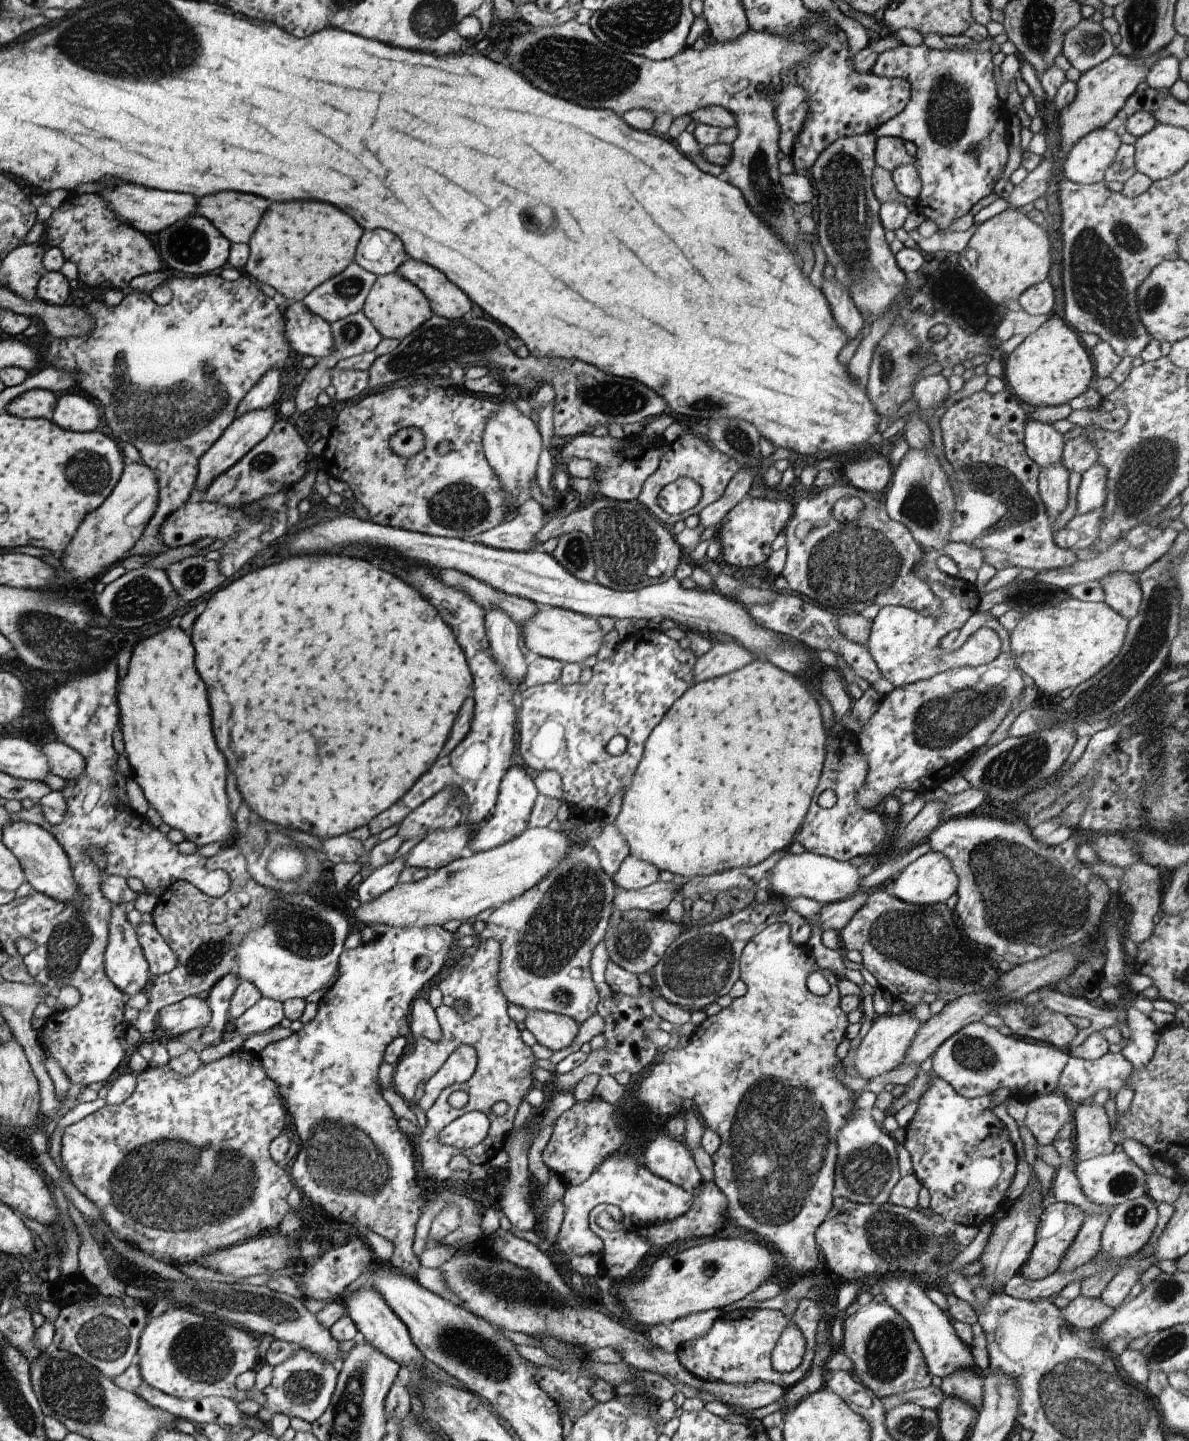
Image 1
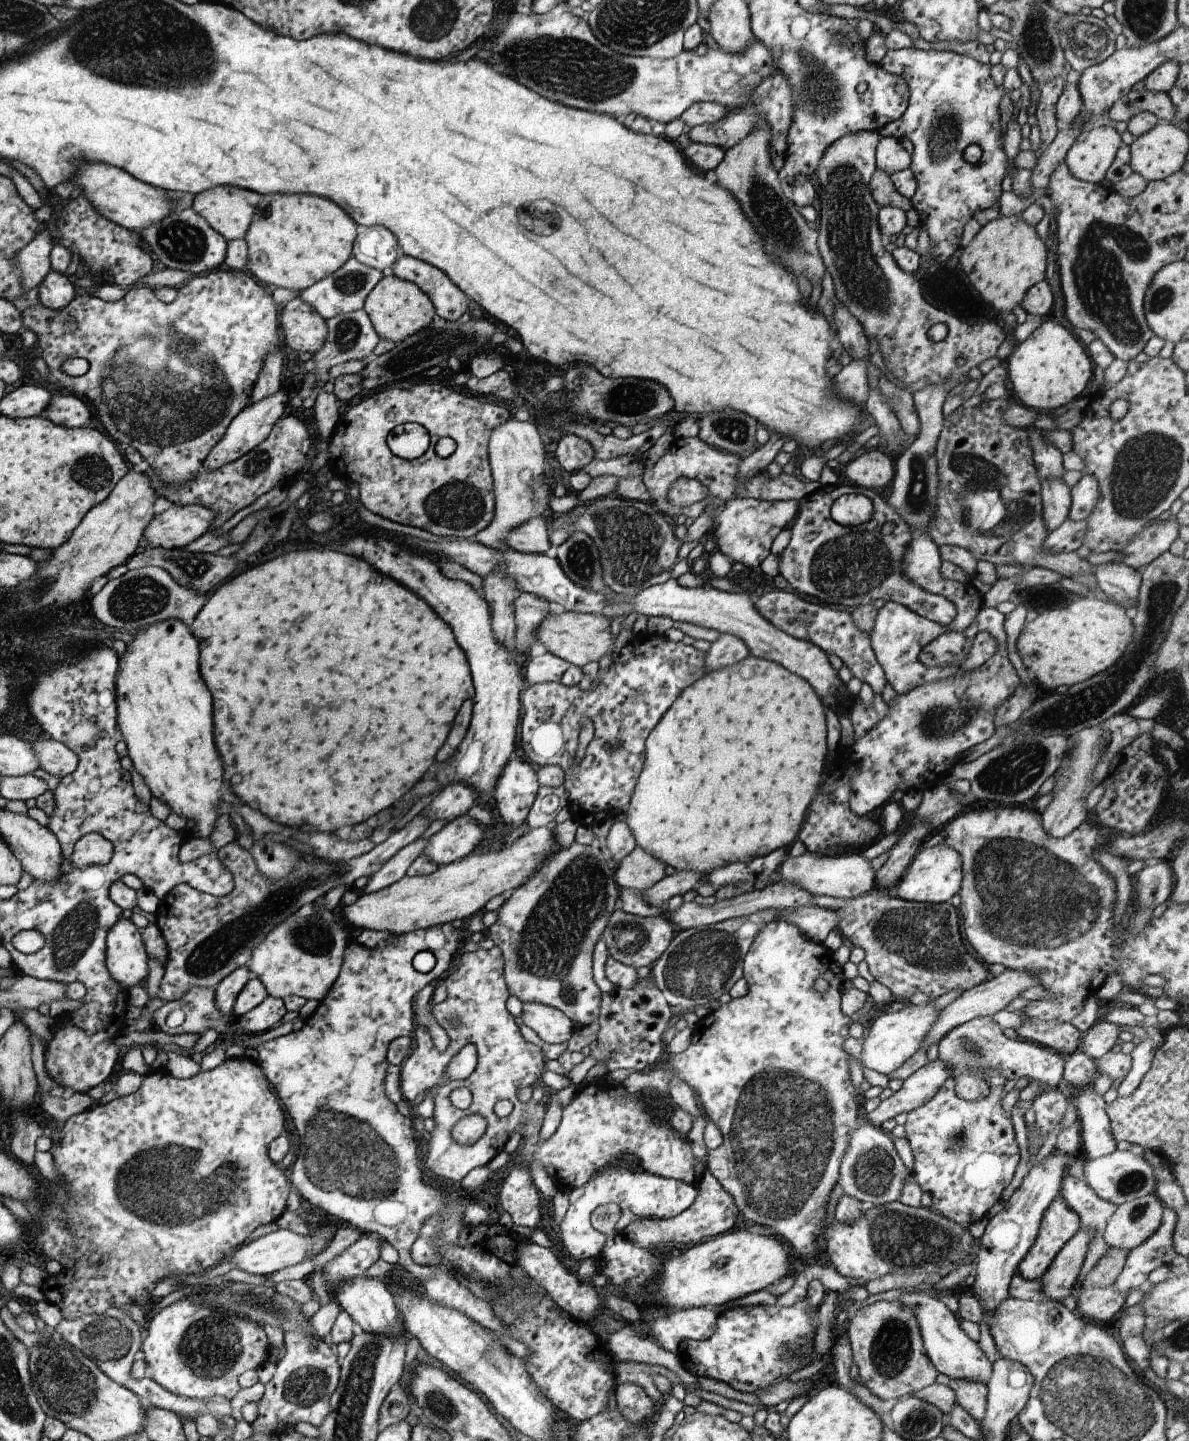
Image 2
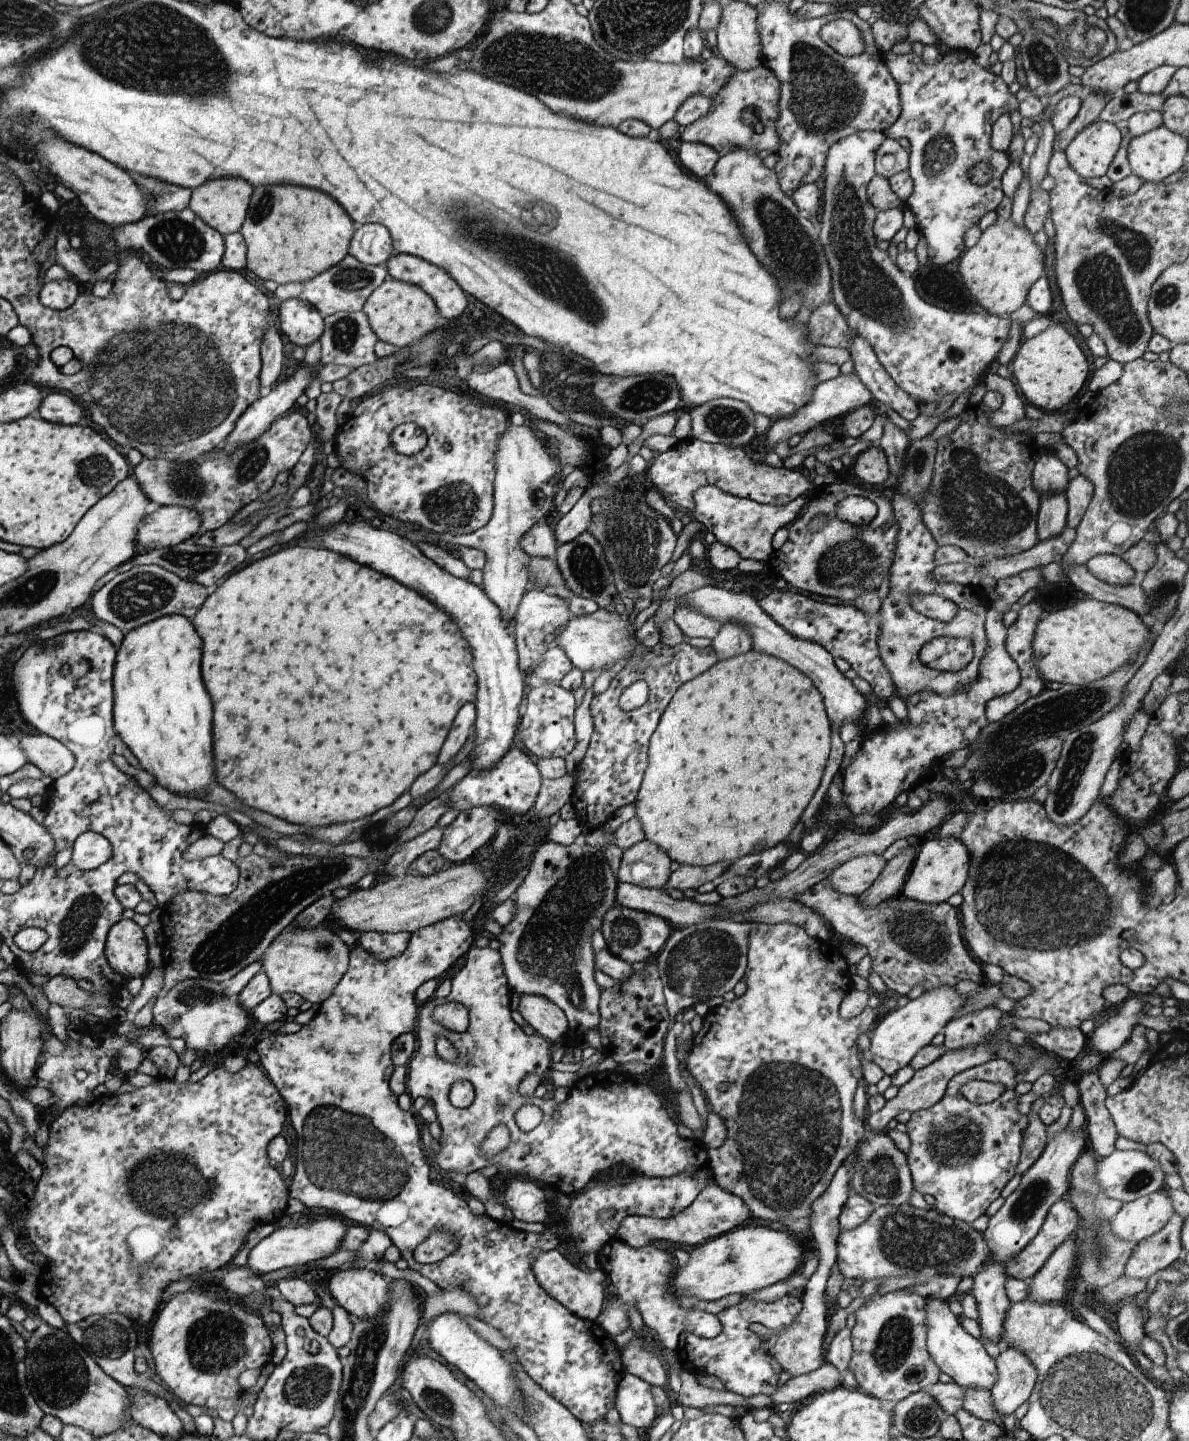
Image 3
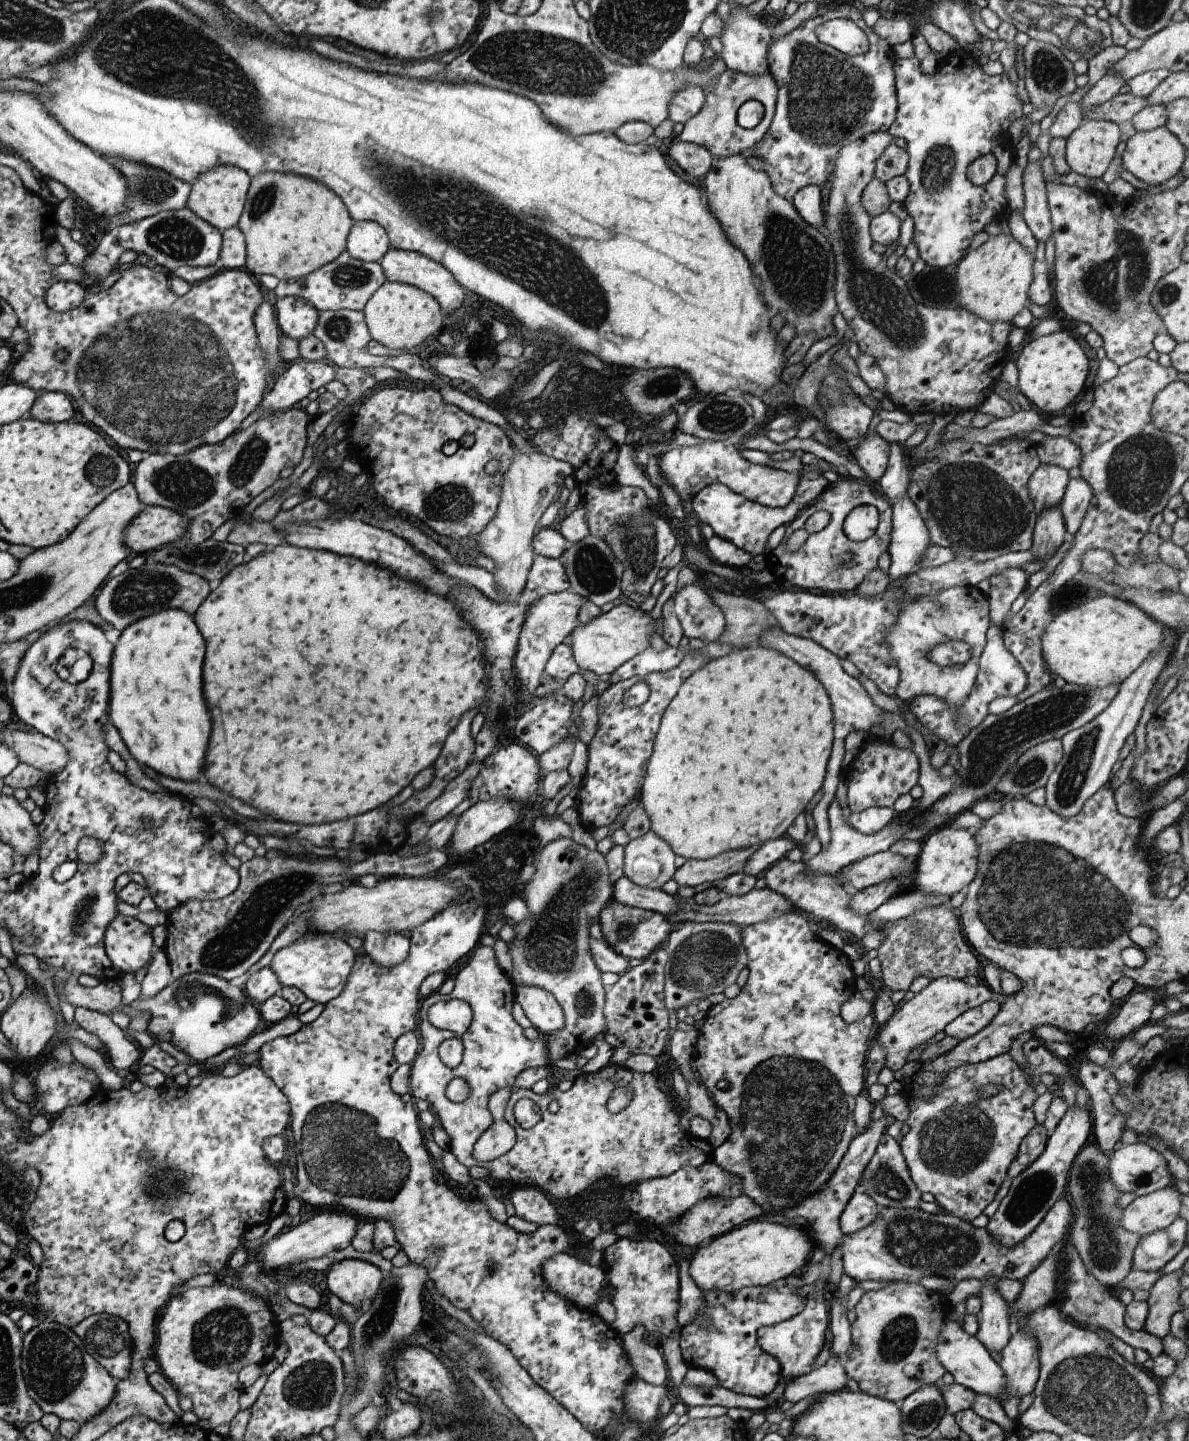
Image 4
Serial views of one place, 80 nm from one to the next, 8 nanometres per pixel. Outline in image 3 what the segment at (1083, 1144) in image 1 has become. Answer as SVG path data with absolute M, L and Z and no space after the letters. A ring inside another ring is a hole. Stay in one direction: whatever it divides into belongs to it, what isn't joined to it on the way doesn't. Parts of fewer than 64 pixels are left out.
M1098 1070L1079 1074L1076 1084L1085 1110L1083 1129L1087 1147L1093 1150L1096 1158L1107 1157L1115 1151L1114 1143L1119 1137L1111 1112L1105 1105L1107 1086L1100 1081Z

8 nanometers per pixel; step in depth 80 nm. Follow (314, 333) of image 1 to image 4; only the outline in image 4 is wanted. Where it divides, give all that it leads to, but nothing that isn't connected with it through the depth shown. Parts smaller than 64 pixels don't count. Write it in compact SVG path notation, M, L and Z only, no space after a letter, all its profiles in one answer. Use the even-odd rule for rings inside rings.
M288 295L274 299L277 323L282 334L300 341L313 334L319 322L319 309L302 297Z

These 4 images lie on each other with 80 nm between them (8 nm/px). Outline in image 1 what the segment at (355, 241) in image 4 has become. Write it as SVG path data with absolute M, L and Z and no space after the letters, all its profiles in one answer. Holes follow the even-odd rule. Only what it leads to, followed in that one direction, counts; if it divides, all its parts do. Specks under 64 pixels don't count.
M388 230L366 232L359 244L355 263L376 276L396 273L411 257L404 244Z

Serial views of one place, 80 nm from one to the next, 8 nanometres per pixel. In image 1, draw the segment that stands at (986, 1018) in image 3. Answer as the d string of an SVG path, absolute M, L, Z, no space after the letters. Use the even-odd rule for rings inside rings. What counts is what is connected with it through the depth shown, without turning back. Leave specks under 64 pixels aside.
M975 1021L949 1037L936 1050L932 1072L966 1099L992 1095L998 1089L1008 1088L1011 1098L1029 1102L1054 1092L1068 1060L1067 1049L1018 1039L1013 1035L1003 1036L995 1027Z

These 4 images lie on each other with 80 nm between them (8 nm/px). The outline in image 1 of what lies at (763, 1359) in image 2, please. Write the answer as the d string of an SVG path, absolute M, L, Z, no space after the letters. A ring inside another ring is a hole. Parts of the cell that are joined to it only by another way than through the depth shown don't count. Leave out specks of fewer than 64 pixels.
M804 1298L798 1304L794 1312L794 1324L804 1334L808 1342L808 1360L802 1360L800 1368L790 1373L780 1374L772 1368L771 1355L780 1334L788 1326L788 1318L781 1310L734 1310L721 1314L712 1324L708 1334L701 1338L694 1338L684 1342L677 1351L680 1364L693 1376L704 1381L724 1382L725 1384L755 1384L768 1383L776 1384L780 1388L790 1389L808 1375L812 1368L816 1349L816 1334L818 1323L823 1316L823 1311L814 1300Z

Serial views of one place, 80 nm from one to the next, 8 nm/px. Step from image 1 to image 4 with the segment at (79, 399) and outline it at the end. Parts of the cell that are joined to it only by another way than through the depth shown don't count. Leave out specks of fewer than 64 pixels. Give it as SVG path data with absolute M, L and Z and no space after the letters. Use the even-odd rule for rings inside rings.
M45 391L35 400L27 416L43 423L61 423L77 419L79 413L70 396L60 391Z

